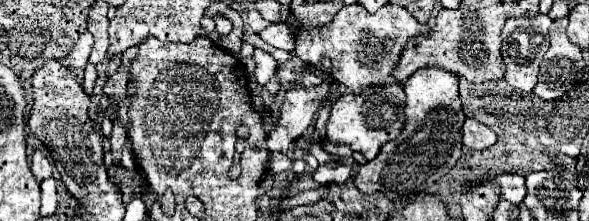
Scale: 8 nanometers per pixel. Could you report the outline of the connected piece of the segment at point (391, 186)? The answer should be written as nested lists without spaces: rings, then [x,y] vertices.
[[[421,68],[403,82],[407,96],[405,126],[395,140],[383,144],[379,154],[359,168],[353,182],[361,192],[383,192],[391,200],[409,202],[457,164],[463,146],[461,126],[465,120],[457,82],[455,74],[441,68]]]

